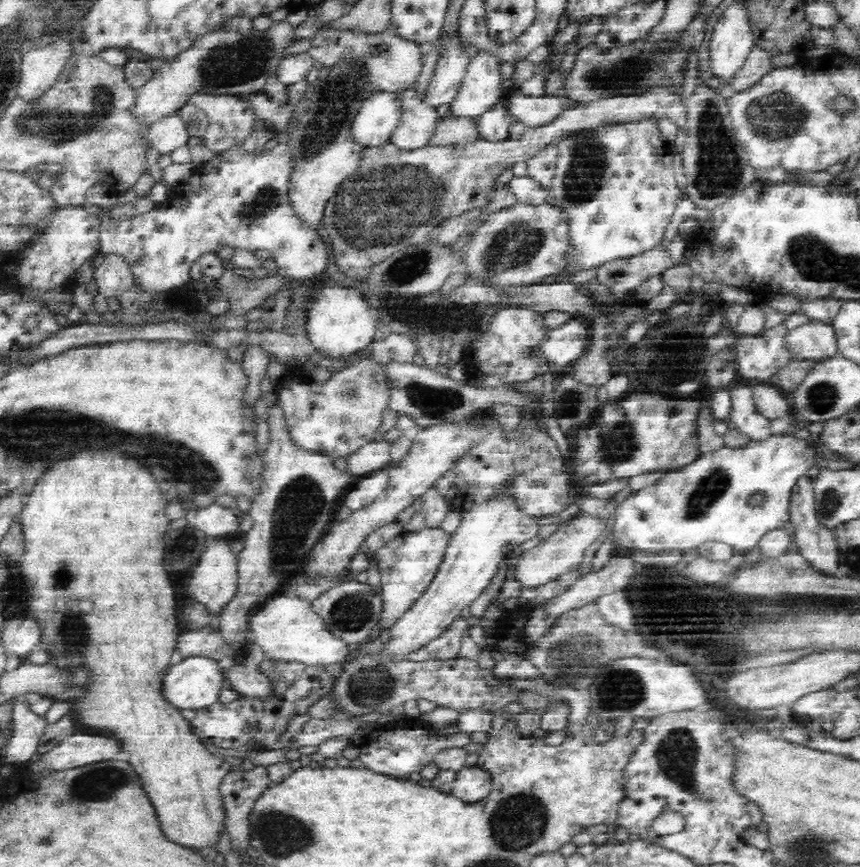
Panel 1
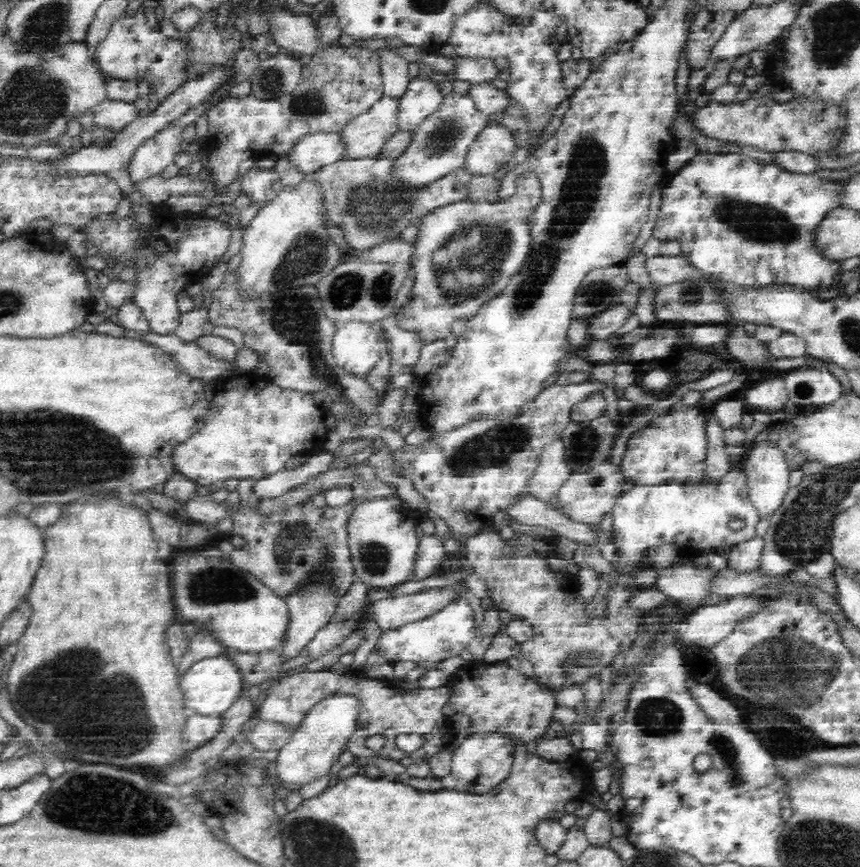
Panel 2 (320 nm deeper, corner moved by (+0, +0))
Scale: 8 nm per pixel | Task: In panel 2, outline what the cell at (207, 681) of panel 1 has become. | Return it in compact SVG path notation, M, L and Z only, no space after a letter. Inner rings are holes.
M221 655L194 662L181 675L180 686L187 707L200 714L221 714L236 700L240 690L240 678L231 661Z

